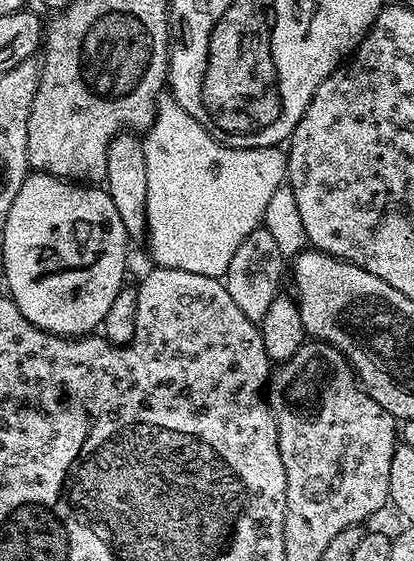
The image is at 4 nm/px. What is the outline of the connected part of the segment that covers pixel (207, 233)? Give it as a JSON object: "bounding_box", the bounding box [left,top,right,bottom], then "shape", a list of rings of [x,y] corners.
{"bounding_box":[144,94,286,277],"shape":[[[163,94],[158,98],[158,109],[154,111],[154,121],[144,136],[146,149],[144,158],[148,162],[148,202],[146,203],[146,231],[148,241],[150,240],[150,256],[154,259],[153,263],[160,268],[171,268],[172,270],[188,270],[188,274],[204,274],[205,276],[225,277],[228,270],[228,262],[232,262],[232,254],[236,254],[236,249],[252,230],[256,230],[262,224],[262,215],[264,210],[268,210],[268,201],[271,200],[272,194],[276,190],[284,187],[286,180],[286,152],[281,147],[276,148],[229,148],[228,145],[222,144],[184,106],[180,106],[174,100],[173,96]]]}

